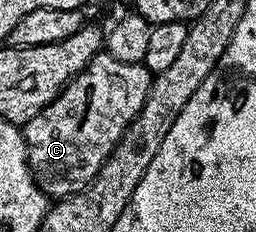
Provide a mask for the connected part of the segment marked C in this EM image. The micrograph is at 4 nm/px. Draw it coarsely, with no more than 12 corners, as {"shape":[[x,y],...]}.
{"shape":[[99,52],[21,131],[49,198],[85,190],[153,74]]}

